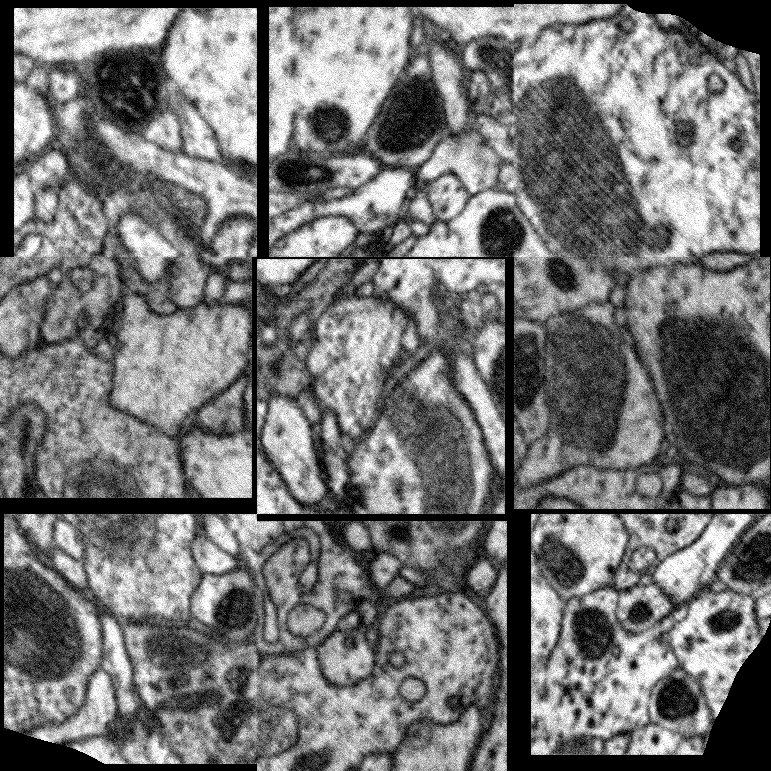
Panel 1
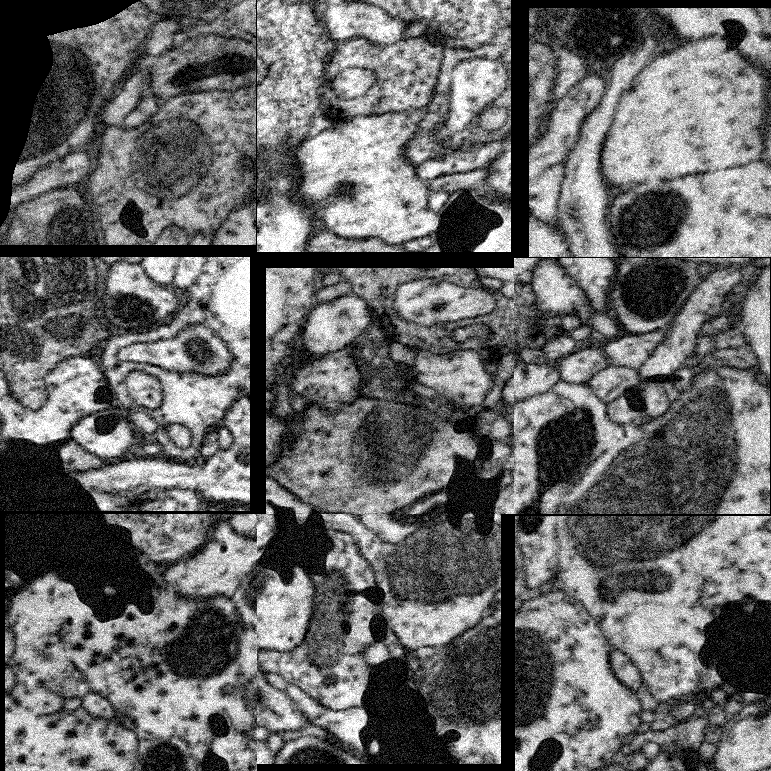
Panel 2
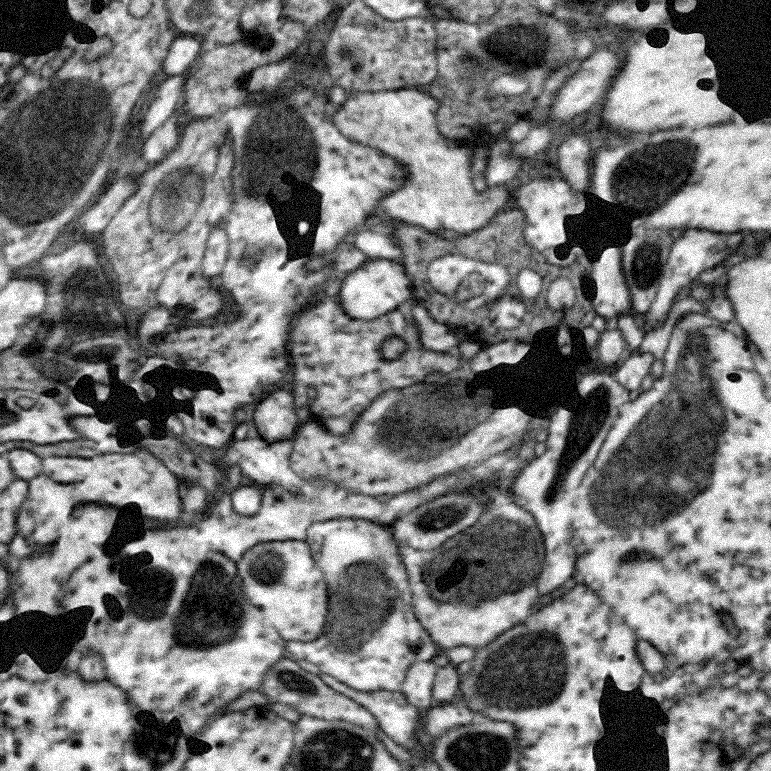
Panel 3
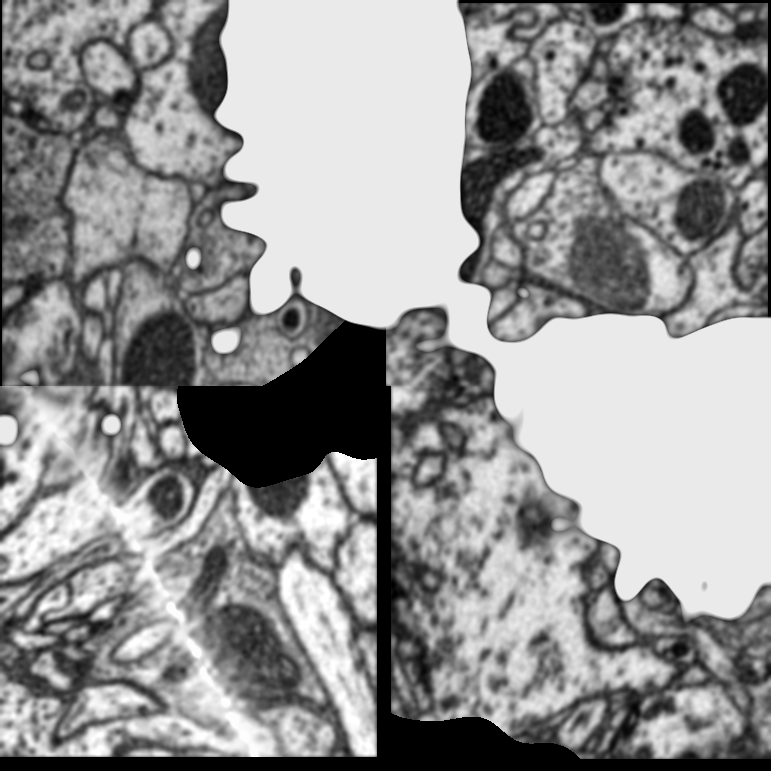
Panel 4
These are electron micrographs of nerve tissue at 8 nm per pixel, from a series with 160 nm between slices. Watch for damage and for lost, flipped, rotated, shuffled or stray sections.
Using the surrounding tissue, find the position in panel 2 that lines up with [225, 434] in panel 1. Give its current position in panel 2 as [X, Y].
[289, 275]

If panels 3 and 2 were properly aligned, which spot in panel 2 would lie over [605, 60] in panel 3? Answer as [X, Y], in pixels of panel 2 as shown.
[616, 97]

